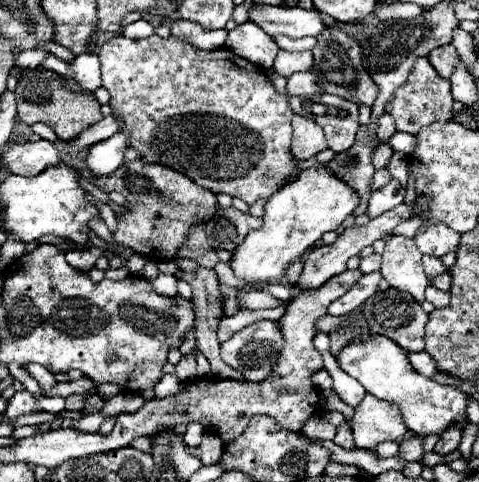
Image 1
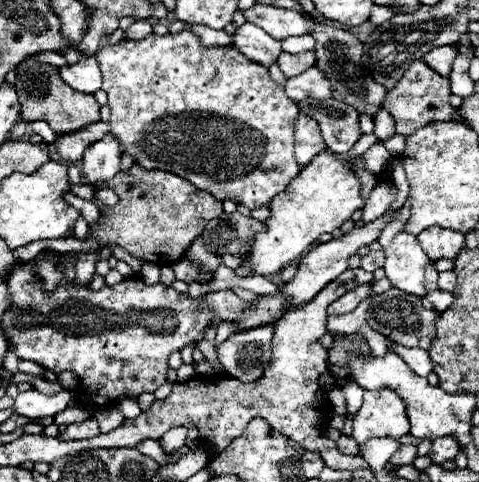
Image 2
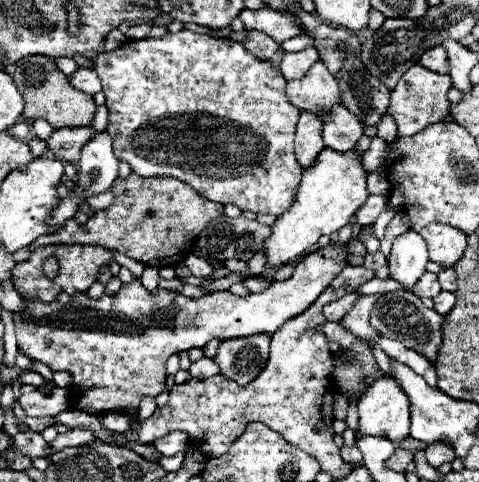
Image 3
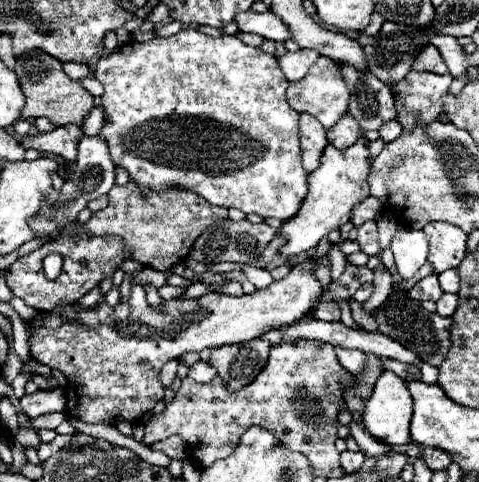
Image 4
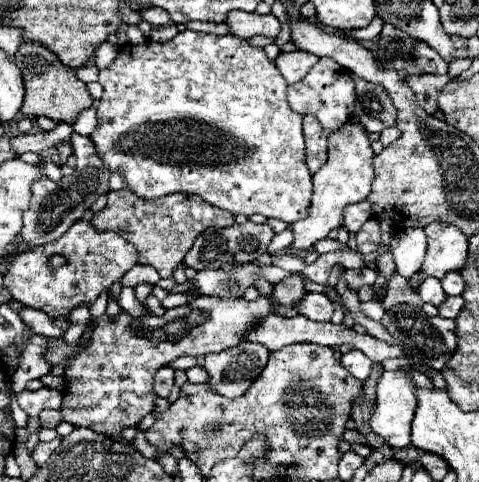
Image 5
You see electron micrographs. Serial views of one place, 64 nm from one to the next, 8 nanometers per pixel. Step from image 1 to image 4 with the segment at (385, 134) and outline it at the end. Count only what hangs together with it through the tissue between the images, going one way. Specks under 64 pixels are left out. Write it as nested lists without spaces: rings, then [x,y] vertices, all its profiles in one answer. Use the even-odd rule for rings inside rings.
[[[390,120],[390,122],[386,122],[378,132],[380,132],[380,138],[388,144],[388,142],[392,142],[392,140],[396,140],[396,138],[400,136],[402,128],[400,128],[400,124],[398,124],[396,120]]]

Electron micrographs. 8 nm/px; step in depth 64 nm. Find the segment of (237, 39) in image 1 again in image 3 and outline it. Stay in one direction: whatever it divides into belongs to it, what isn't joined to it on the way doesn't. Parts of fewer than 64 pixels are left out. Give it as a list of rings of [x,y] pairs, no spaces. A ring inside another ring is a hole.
[[[246,30],[246,32],[248,32],[248,36],[242,40],[244,48],[260,60],[272,60],[272,56],[278,52],[280,44],[260,30]]]

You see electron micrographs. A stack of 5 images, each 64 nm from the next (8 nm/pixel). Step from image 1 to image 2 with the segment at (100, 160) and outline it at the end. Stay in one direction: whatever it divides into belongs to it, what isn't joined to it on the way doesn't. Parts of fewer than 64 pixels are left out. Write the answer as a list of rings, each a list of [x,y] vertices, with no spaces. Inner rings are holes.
[[[108,134],[104,140],[98,140],[96,144],[88,146],[82,158],[82,176],[86,176],[88,184],[106,182],[120,170],[120,156],[122,146],[116,136]]]

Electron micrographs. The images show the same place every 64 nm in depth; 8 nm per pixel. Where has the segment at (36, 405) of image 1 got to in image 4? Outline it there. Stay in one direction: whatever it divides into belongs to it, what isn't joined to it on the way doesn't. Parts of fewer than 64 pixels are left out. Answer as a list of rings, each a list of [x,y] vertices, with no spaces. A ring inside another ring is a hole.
[[[54,388],[54,390],[38,390],[34,394],[24,394],[20,398],[20,406],[28,414],[28,418],[38,418],[50,412],[62,412],[66,410],[66,392],[62,388]]]

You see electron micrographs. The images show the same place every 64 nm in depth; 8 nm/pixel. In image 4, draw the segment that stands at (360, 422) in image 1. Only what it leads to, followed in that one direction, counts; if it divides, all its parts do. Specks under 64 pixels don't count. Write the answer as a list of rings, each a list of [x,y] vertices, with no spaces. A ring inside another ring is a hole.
[[[384,372],[376,384],[372,396],[364,402],[364,412],[362,412],[362,424],[364,428],[378,440],[388,442],[390,446],[394,444],[406,444],[410,440],[410,418],[412,418],[412,396],[406,388],[406,382],[396,376],[394,372]]]

